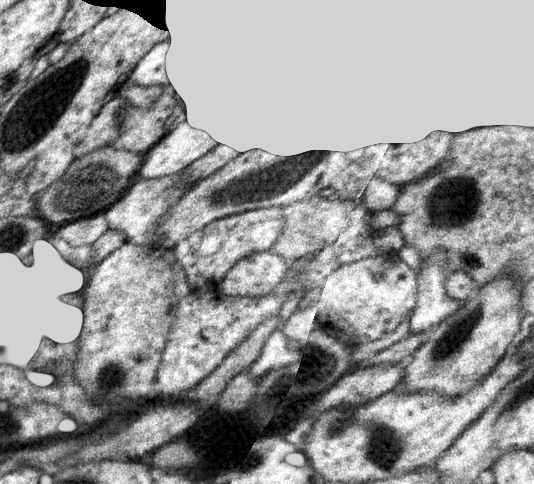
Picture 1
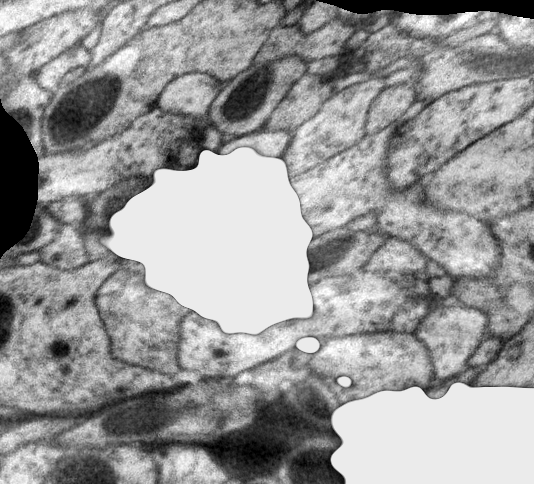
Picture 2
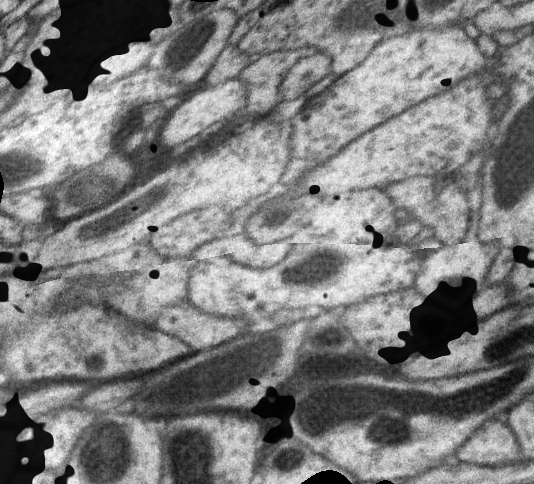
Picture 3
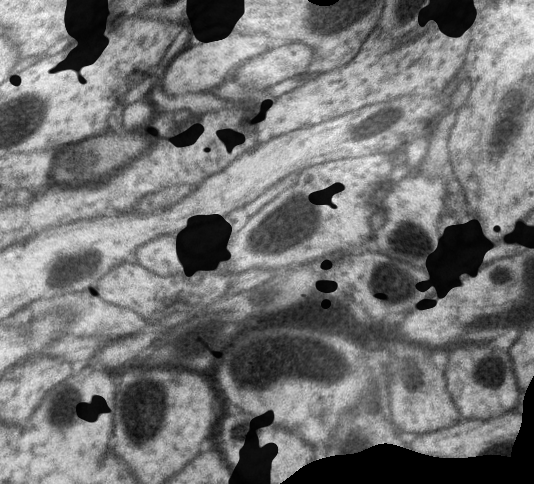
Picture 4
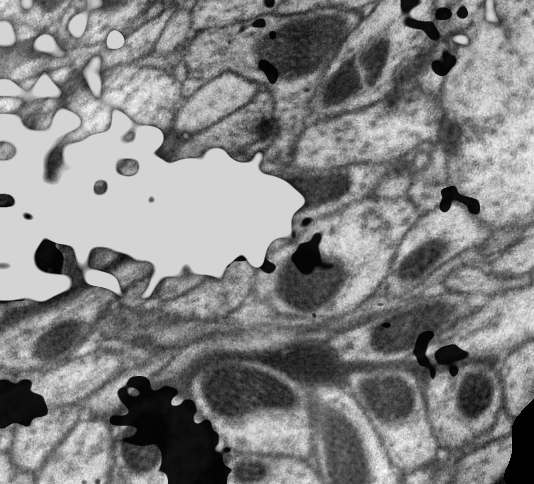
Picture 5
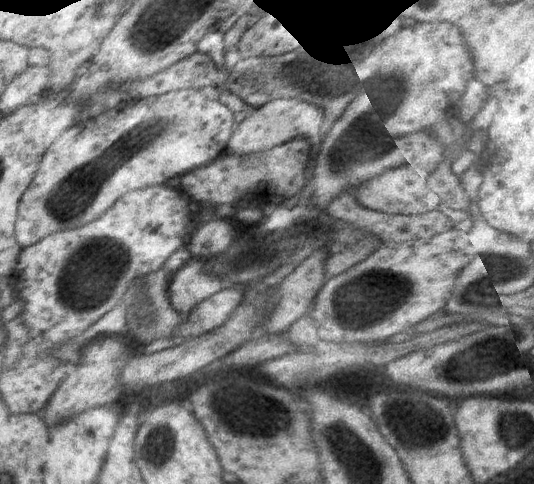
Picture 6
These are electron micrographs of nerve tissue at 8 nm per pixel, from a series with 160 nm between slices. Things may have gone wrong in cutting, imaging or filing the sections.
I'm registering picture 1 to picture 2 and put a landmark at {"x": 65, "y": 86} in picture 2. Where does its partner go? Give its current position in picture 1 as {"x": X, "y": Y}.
{"x": 11, "y": 91}

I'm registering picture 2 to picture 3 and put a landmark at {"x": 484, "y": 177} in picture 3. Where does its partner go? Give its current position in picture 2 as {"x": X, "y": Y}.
{"x": 531, "y": 237}

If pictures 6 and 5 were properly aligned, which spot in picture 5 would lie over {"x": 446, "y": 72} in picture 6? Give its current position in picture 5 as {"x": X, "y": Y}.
{"x": 397, "y": 54}

